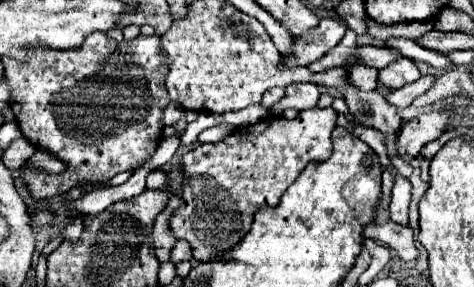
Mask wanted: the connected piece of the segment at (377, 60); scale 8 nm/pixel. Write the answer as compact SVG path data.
M370 45L370 47L360 47L358 49L358 63L364 63L364 65L370 65L374 69L382 69L390 63L394 63L396 59L400 59L402 55L396 51L396 49L390 49L390 47L376 47L376 45Z

